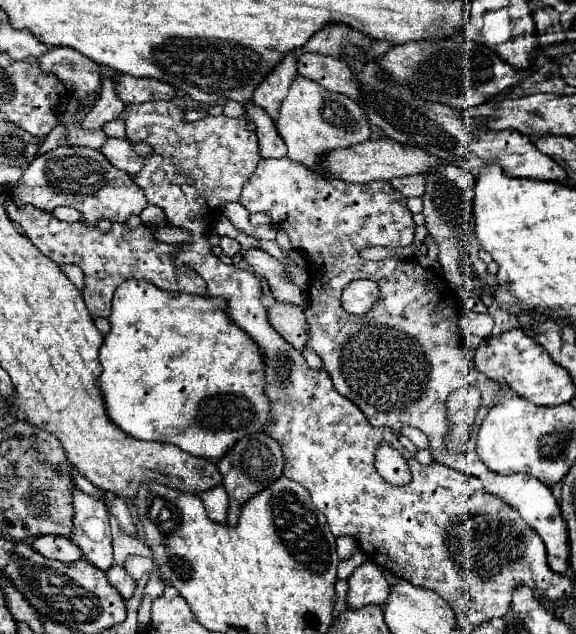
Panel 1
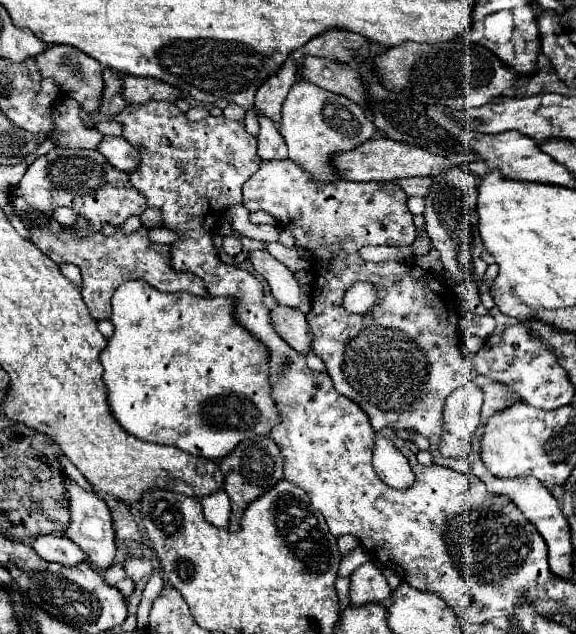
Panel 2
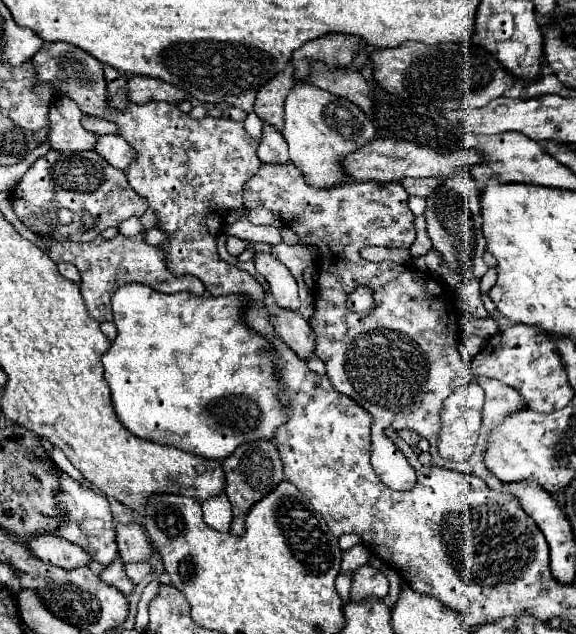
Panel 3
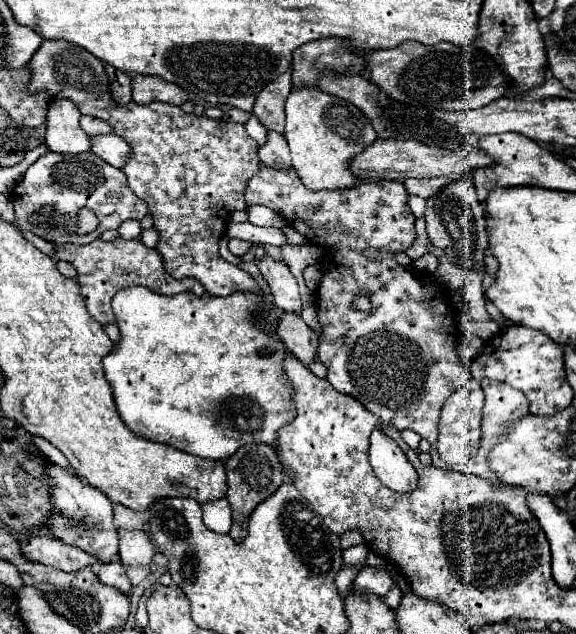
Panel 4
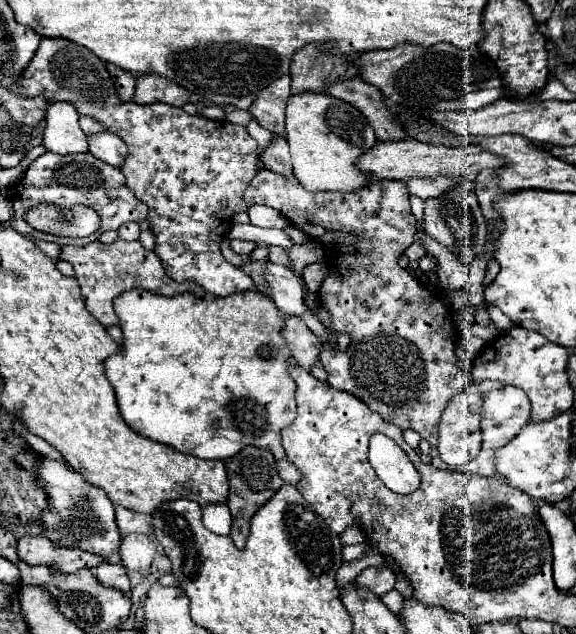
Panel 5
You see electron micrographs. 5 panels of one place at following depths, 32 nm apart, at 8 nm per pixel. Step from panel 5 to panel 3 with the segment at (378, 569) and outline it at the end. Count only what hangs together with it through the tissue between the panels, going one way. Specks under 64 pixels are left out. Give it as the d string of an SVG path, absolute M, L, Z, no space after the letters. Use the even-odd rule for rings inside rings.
M364 564L354 572L352 578L352 600L364 600L368 596L376 596L376 598L386 598L388 594L388 578L384 572L380 572L378 568Z

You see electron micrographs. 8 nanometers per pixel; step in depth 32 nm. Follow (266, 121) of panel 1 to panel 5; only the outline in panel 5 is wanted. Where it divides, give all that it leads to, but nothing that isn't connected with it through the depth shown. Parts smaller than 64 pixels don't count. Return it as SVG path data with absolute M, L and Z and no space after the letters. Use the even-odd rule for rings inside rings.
M274 136L274 142L268 146L268 150L262 154L264 168L278 172L282 176L292 176L292 162L290 162L290 150L284 138Z

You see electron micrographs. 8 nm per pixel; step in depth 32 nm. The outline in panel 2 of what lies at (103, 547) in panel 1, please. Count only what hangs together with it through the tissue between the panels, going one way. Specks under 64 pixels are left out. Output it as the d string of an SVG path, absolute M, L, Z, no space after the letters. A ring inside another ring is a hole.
M66 480L66 500L68 500L68 510L70 510L70 522L68 528L64 530L64 536L70 538L74 544L78 544L88 556L90 562L98 564L102 570L114 562L116 554L116 544L114 544L114 528L112 528L112 514L102 496L96 492L88 492L80 488L74 480Z

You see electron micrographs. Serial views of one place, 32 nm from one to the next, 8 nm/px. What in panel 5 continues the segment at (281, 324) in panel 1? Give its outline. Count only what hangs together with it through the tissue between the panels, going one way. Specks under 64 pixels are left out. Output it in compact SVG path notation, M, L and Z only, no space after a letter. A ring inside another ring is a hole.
M294 316L284 318L282 336L290 344L292 356L300 368L310 370L320 360L322 342L318 340L318 336L314 336L312 330L308 330L302 318L294 318Z

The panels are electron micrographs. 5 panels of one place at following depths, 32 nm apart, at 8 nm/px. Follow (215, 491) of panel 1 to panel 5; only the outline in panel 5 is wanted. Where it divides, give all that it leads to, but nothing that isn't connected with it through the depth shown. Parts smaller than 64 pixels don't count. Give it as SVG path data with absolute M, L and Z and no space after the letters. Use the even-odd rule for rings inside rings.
M208 504L204 506L204 526L218 535L229 535L232 516L226 504Z

